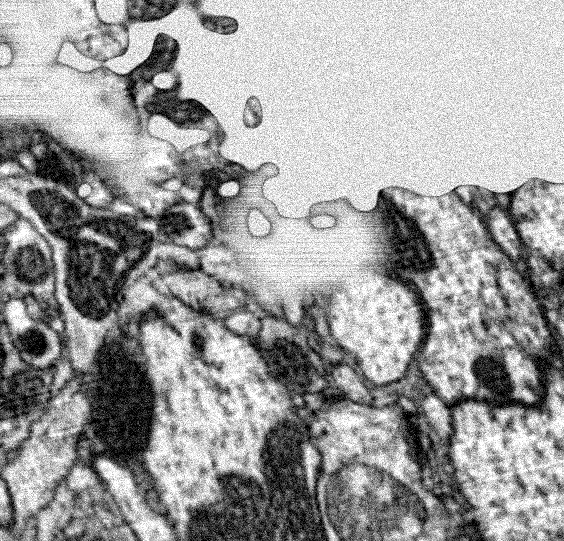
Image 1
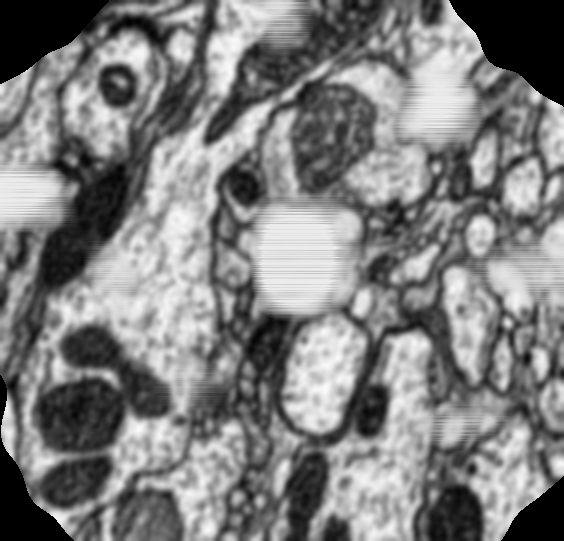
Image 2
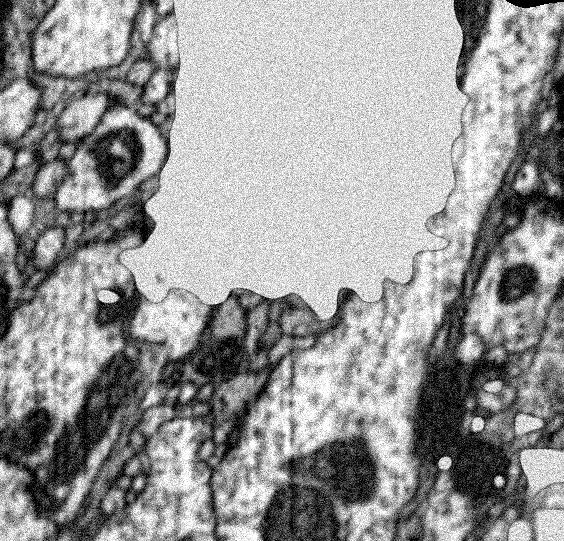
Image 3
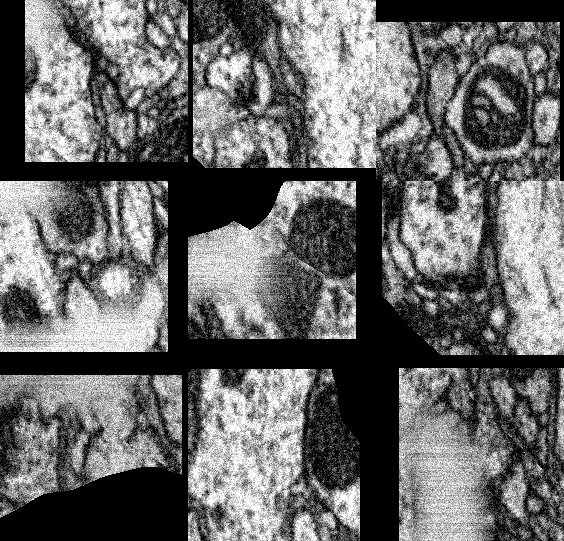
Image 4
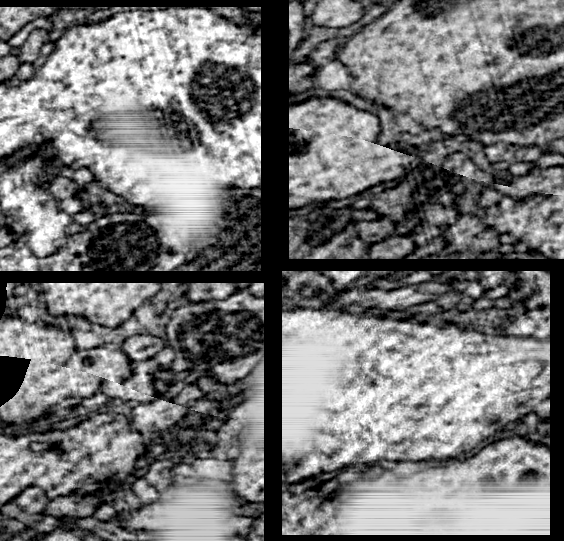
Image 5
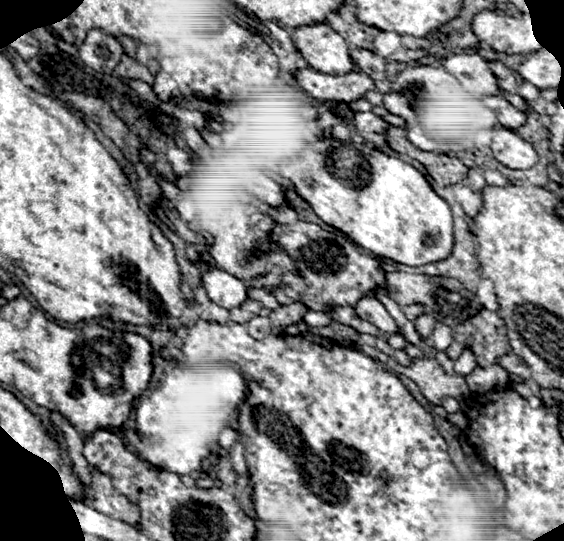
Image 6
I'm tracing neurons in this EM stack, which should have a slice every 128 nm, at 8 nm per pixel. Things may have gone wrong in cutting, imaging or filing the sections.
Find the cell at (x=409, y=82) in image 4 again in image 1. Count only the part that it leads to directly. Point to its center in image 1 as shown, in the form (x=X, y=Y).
(x=381, y=322)

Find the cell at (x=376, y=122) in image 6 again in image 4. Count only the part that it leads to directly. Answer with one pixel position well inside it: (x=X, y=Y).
(x=435, y=162)

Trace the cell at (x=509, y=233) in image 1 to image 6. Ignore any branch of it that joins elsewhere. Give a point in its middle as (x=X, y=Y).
(x=510, y=150)

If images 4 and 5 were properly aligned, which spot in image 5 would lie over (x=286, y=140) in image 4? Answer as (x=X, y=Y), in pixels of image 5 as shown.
(x=539, y=457)

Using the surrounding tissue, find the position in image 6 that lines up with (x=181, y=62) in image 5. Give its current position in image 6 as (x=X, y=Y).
(x=375, y=434)

